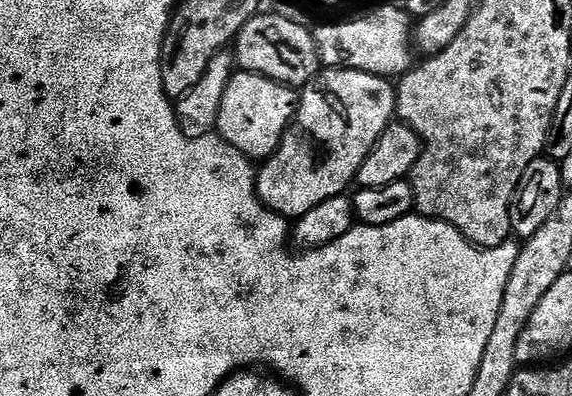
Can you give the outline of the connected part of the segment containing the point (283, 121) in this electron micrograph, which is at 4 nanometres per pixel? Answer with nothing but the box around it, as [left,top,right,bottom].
[218,71,296,162]

